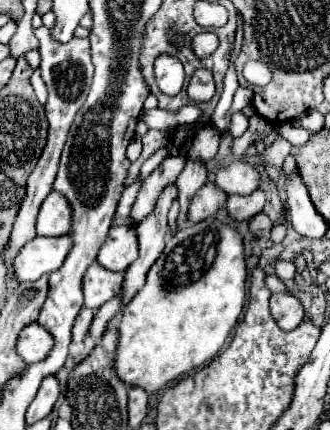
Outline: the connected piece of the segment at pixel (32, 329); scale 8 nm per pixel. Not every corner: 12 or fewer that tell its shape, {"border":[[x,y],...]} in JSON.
{"border":[[42,325],[22,329],[16,351],[26,363],[38,363],[54,347]]}

